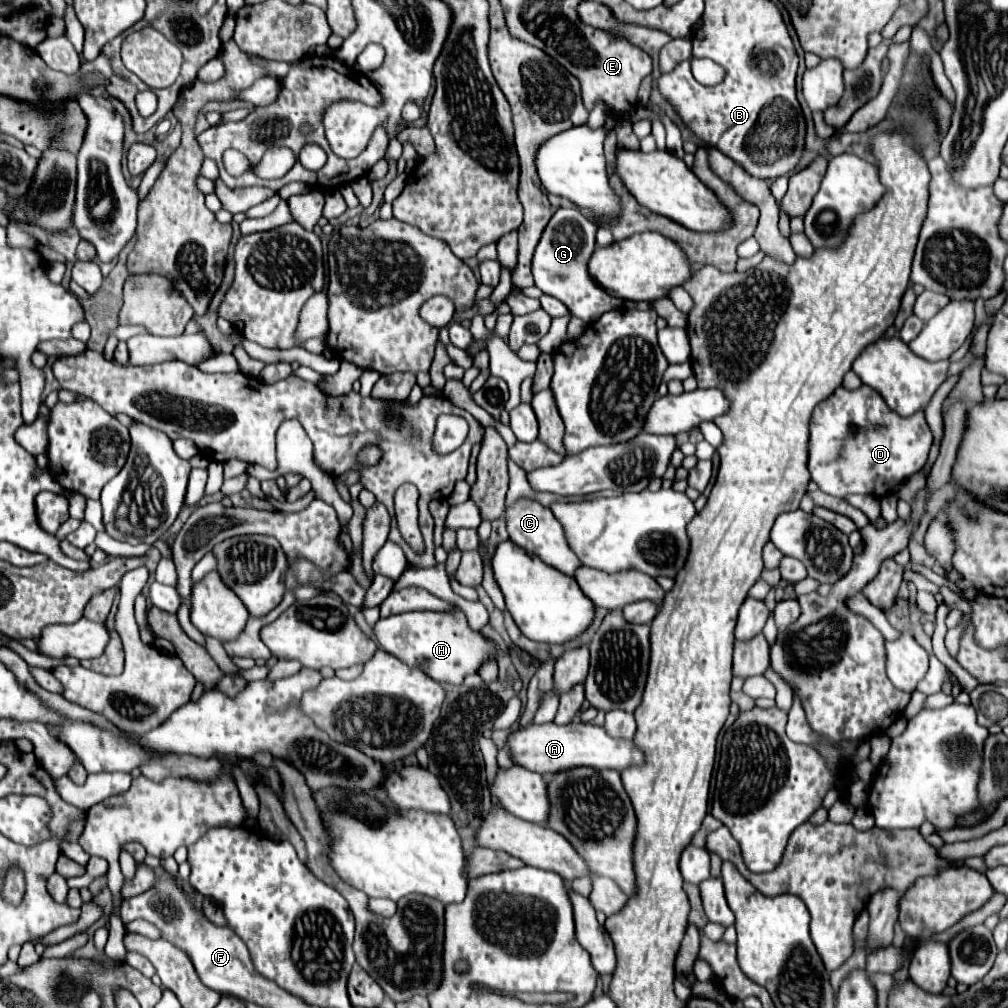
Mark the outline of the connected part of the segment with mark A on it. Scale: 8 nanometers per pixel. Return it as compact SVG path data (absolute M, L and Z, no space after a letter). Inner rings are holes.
M530 723L530 727L514 727L506 739L506 747L516 765L536 771L540 775L554 773L554 771L566 771L578 765L622 771L634 763L644 761L642 751L638 751L632 745L632 741L612 739L606 735L604 727L598 727L592 723L578 723L578 725L574 723L568 723L568 725Z

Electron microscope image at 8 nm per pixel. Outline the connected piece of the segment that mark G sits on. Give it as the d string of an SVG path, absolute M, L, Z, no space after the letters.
M560 209L548 223L548 227L542 233L542 239L536 247L534 261L532 261L532 273L536 287L540 287L546 295L552 295L560 299L570 315L582 319L584 323L594 323L600 319L606 311L618 309L622 305L622 299L608 295L594 279L588 275L588 259L594 253L596 247L596 225L590 223L580 211L576 209Z

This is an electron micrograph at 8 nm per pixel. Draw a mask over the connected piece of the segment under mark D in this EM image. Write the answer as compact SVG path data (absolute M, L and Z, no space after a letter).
M862 385L854 391L838 387L812 413L808 469L812 469L812 481L828 495L840 499L850 493L884 497L900 481L922 469L932 441L924 411L902 419L886 407L882 395L872 387Z

